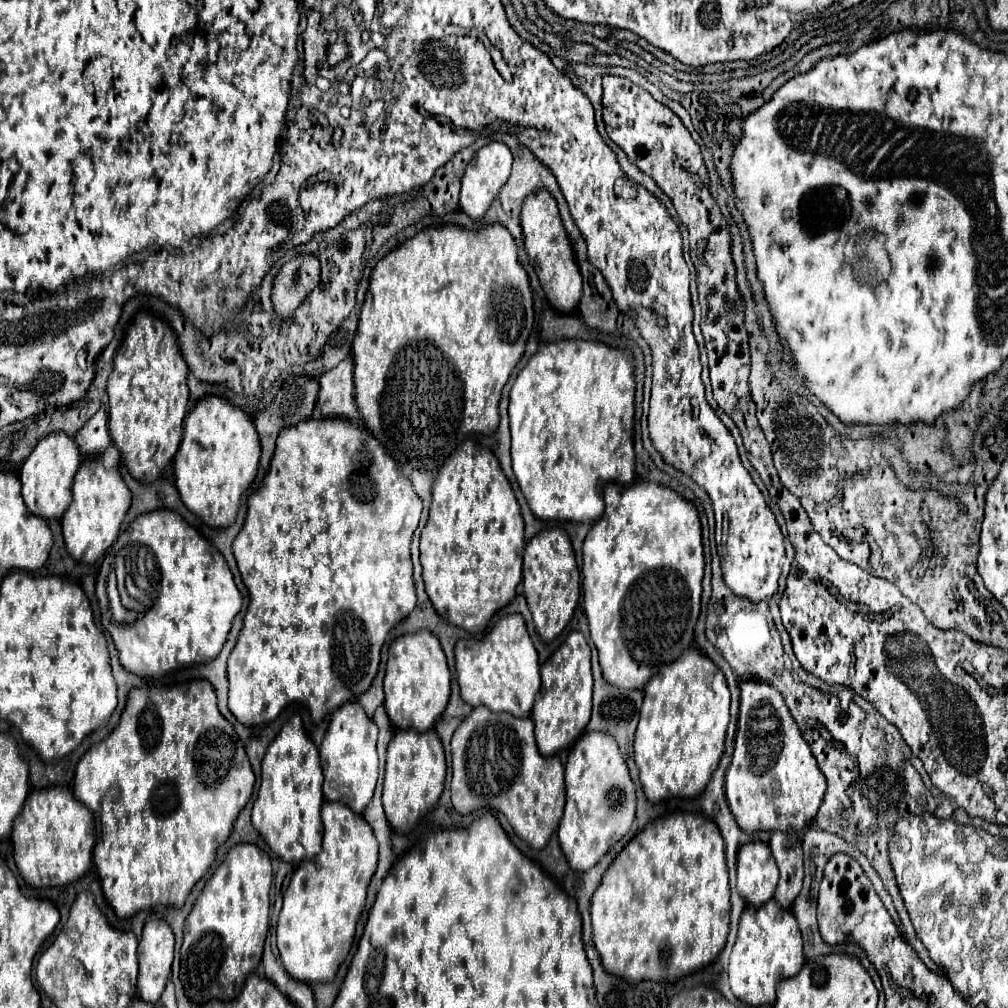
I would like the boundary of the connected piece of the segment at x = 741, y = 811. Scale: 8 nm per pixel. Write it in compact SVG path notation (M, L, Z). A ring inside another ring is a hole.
M739 716L735 752L725 776L725 796L729 808L743 832L757 830L793 830L803 838L803 828L815 818L825 794L825 776L817 768L817 762L803 740L793 716Z

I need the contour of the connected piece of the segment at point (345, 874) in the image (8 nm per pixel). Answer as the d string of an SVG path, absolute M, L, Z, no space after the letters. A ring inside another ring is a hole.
M323 802L321 808L321 822L323 822L323 850L311 860L303 860L289 882L289 888L283 896L283 908L277 922L277 948L283 960L287 974L301 982L327 982L333 980L337 966L347 956L355 926L365 906L367 886L377 868L377 840L371 832L367 820L361 814L351 812L343 802Z

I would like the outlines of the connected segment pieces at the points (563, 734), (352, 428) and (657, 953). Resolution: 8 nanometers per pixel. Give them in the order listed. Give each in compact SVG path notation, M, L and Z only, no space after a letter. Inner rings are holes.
M571 632L563 646L541 666L541 690L533 706L535 738L539 752L551 756L555 750L569 748L583 732L591 718L593 675L591 650L581 632Z
M319 418L319 420L305 420L303 424L295 424L295 428L287 428L279 432L279 440L275 442L275 456L271 458L269 474L263 478L259 490L249 496L247 502L247 518L233 542L233 554L243 578L245 588L249 590L249 608L243 620L241 634L237 644L227 662L229 674L229 710L233 716L245 724L267 724L277 718L281 708L293 700L303 702L309 706L311 716L315 722L321 722L329 716L331 710L339 708L341 704L355 700L361 696L373 682L377 668L379 668L379 654L381 646L389 634L389 630L411 614L415 608L415 582L413 582L413 566L411 566L411 536L419 524L421 516L421 500L415 494L409 478L401 474L397 462L385 452L383 444L371 436L371 432L363 426L357 426L343 418Z
M675 812L659 818L663 830L657 832L657 820L647 824L643 832L629 840L605 872L599 888L591 900L593 942L607 972L625 978L627 982L639 980L667 980L675 982L701 966L711 964L727 942L729 932L729 878L725 864L725 844L713 820L701 814Z

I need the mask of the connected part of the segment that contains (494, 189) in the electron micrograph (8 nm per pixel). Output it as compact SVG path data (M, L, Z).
M489 142L487 146L483 146L481 150L475 152L475 156L471 158L471 162L465 168L463 182L461 182L461 210L467 216L471 216L473 220L483 218L483 214L491 206L493 198L499 194L501 186L507 182L509 172L511 172L511 164L513 164L511 150L503 142Z

